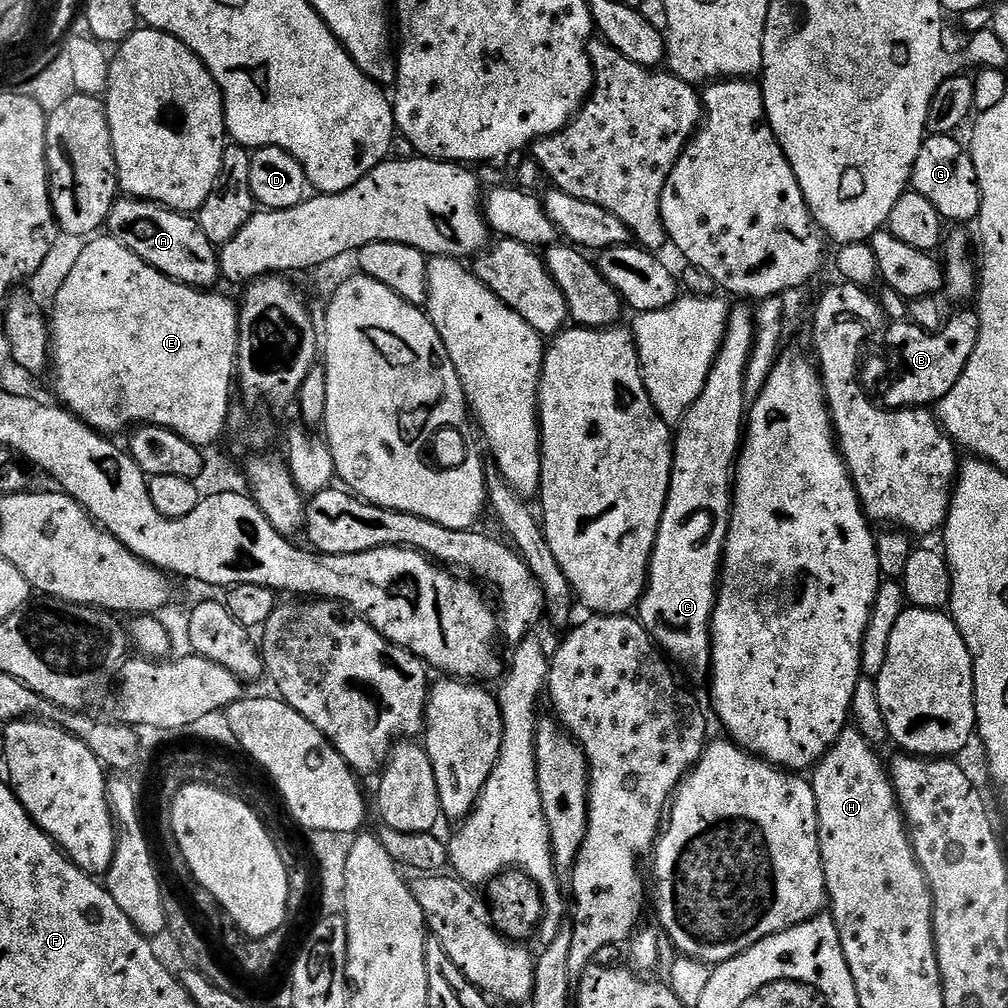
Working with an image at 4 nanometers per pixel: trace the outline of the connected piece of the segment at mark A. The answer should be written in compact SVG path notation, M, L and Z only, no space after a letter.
M120 198L110 210L106 228L118 243L126 246L126 250L138 254L142 262L154 266L154 270L178 284L212 290L219 285L216 283L221 283L217 245L212 244L206 234L202 234L199 219L191 215L163 208L153 200Z

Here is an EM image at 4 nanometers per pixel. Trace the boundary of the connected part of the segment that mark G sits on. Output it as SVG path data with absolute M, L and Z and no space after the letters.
M929 135L920 148L918 158L914 162L911 187L922 198L930 198L934 202L934 210L945 221L972 220L980 215L980 187L978 174L974 170L972 153L956 141L955 135L933 136Z

